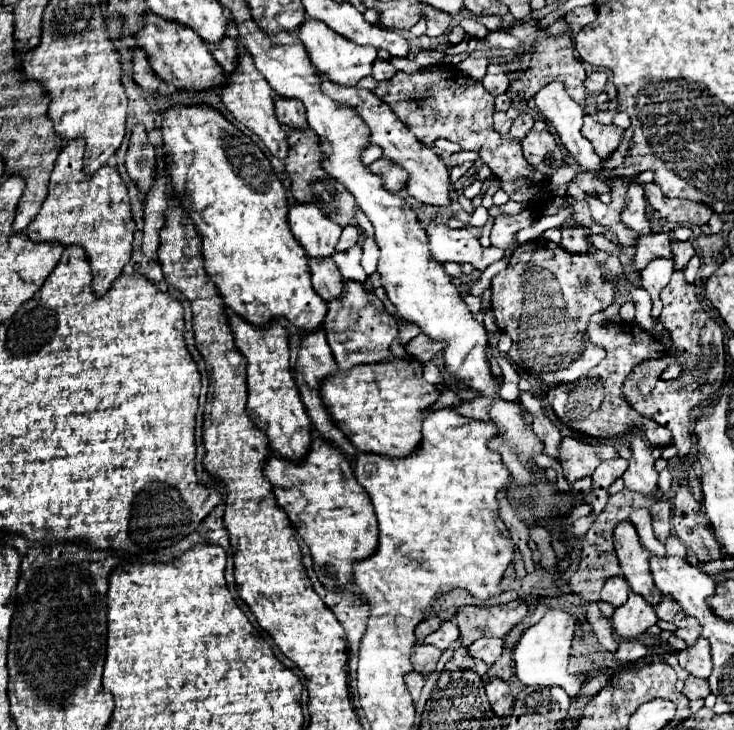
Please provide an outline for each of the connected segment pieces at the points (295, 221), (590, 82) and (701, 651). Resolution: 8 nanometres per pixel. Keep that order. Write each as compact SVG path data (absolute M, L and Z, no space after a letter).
M295 204L289 208L289 226L309 258L329 258L341 236L341 226L329 222L315 204Z
M593 72L585 80L585 88L589 92L601 92L605 88L605 84L607 84L607 74L605 72Z
M699 638L691 648L685 648L683 652L679 652L677 658L679 658L681 668L697 678L709 678L709 674L713 670L711 650L709 650L709 642L705 642L705 638Z

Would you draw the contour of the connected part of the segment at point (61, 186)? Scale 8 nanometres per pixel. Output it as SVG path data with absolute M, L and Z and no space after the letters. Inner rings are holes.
M67 142L63 146L63 150L59 152L59 158L55 162L55 168L51 172L49 194L47 194L39 214L27 226L25 232L33 242L59 242L63 246L71 246L71 244L83 246L87 250L91 270L93 270L93 290L97 296L103 296L111 288L113 280L117 276L121 276L125 262L131 258L135 220L133 220L129 196L127 196L127 186L121 180L117 168L105 164L105 166L101 166L101 170L97 170L93 174L85 174L83 172L83 150L85 150L85 142Z

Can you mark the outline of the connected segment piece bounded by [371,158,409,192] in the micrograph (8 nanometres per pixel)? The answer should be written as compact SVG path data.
M379 158L377 162L373 162L371 170L375 170L383 178L383 184L389 192L403 190L405 182L409 180L409 174L405 174L405 170L401 170L401 166L395 166L395 162L389 162L387 158Z

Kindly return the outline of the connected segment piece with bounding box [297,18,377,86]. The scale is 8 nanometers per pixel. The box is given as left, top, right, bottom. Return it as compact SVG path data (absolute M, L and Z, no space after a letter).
M305 20L301 30L297 32L297 36L301 38L301 42L305 44L309 58L313 62L313 66L325 74L333 84L341 84L341 86L355 86L361 78L371 76L371 68L373 62L377 60L377 48L367 48L367 46L357 46L353 42L349 42L347 38L339 36L337 32L333 32L329 26L325 26L319 20Z

